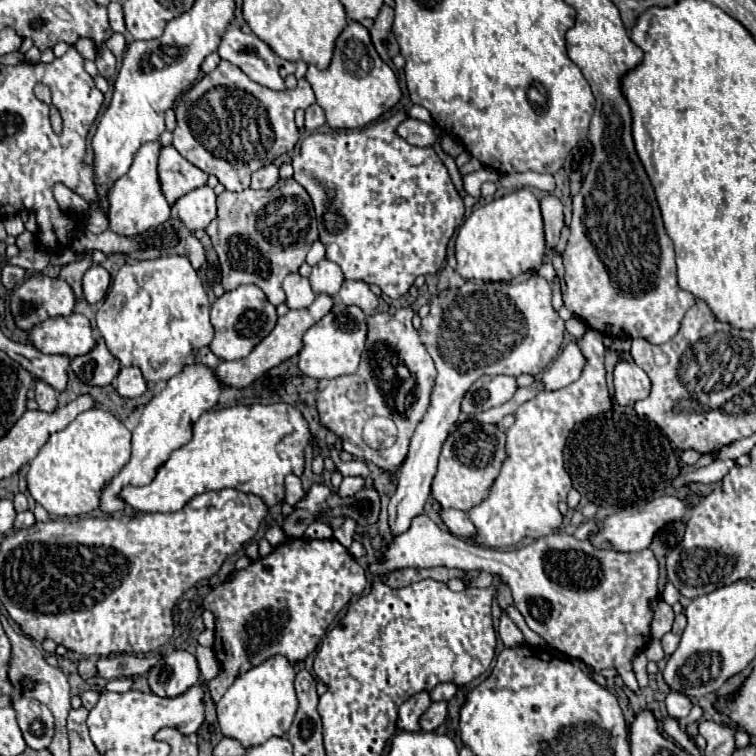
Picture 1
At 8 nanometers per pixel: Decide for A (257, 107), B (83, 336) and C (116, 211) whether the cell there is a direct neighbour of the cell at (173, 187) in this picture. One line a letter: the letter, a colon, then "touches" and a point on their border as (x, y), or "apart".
A: touches (189, 162)
B: apart
C: touches (160, 180)

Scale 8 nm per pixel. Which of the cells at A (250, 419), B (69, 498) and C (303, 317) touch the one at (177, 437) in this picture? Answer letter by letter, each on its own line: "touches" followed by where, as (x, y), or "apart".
A: touches (165, 462)
B: touches (117, 472)
C: touches (216, 378)

